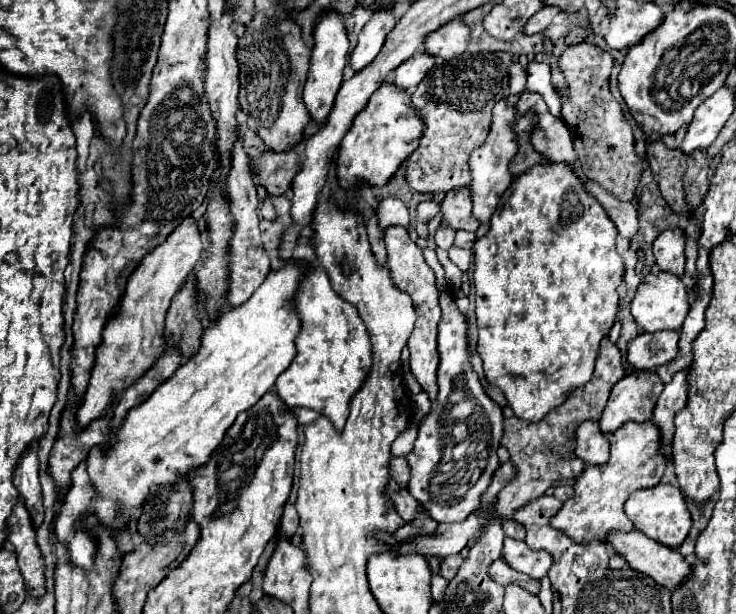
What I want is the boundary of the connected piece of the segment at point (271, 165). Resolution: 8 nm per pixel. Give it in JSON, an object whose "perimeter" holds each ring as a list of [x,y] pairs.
{"perimeter":[[[267,150],[261,158],[251,160],[253,172],[257,172],[259,168],[259,180],[267,188],[267,192],[273,196],[285,194],[295,174],[299,172],[299,166],[301,166],[301,158],[293,150],[281,152],[281,154]]]}

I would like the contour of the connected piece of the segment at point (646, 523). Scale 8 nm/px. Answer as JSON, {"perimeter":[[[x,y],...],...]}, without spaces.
{"perimeter":[[[657,484],[647,490],[635,490],[635,494],[631,494],[631,498],[625,502],[625,512],[637,530],[641,530],[647,538],[657,540],[669,548],[679,548],[691,528],[687,500],[681,494],[679,486],[673,484]]]}

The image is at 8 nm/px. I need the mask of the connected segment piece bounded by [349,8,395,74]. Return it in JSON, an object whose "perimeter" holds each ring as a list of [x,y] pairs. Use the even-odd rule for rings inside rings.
{"perimeter":[[[383,8],[381,12],[375,12],[371,16],[371,20],[365,24],[365,28],[357,36],[357,46],[349,54],[349,72],[351,74],[363,70],[365,66],[369,66],[375,60],[375,56],[379,54],[379,50],[385,42],[385,36],[393,30],[393,26],[395,26],[395,18],[389,8]]]}

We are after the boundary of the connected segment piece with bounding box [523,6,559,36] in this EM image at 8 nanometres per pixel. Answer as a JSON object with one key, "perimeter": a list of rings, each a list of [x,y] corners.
{"perimeter":[[[543,6],[539,12],[535,12],[533,14],[533,18],[527,22],[527,26],[523,28],[523,34],[527,34],[527,36],[531,36],[531,34],[539,34],[539,32],[543,32],[549,24],[551,24],[551,20],[553,20],[553,16],[559,12],[559,8],[553,8],[553,6]]]}

